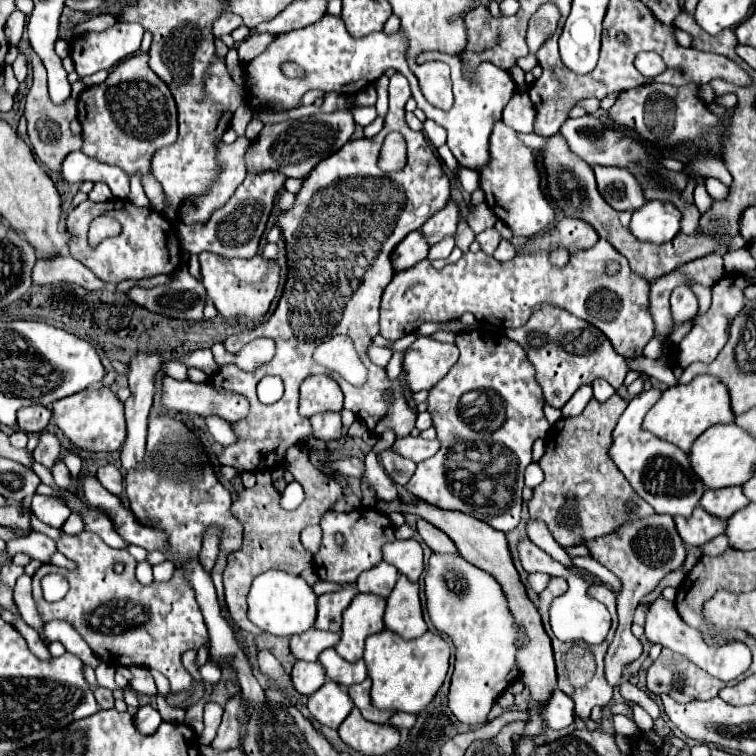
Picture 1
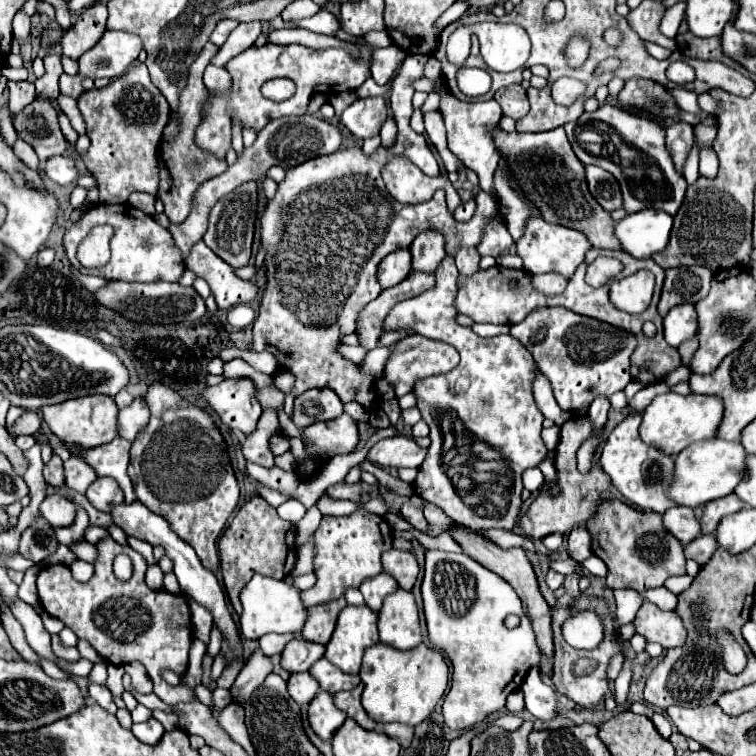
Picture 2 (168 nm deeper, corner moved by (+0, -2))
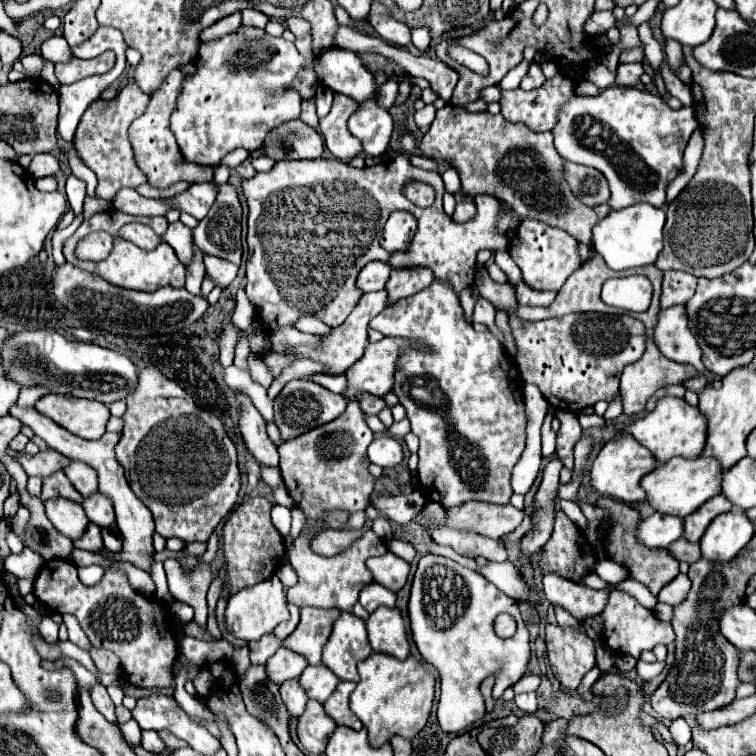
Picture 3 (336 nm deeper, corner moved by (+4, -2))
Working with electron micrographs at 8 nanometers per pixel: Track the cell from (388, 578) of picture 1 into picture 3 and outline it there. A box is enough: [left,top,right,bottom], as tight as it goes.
[359,583,395,613]

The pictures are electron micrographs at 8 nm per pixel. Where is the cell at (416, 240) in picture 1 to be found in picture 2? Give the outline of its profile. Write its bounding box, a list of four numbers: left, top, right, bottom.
[377,249,411,289]

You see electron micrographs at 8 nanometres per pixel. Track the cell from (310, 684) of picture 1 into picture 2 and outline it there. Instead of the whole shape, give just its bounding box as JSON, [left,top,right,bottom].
[287,673,319,705]

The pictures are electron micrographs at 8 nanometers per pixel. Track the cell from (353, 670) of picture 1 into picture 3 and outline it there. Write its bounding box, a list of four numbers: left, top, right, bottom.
[299,663,339,703]

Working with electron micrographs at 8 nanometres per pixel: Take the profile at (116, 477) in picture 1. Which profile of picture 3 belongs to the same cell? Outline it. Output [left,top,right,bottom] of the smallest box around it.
[81,491,115,527]

